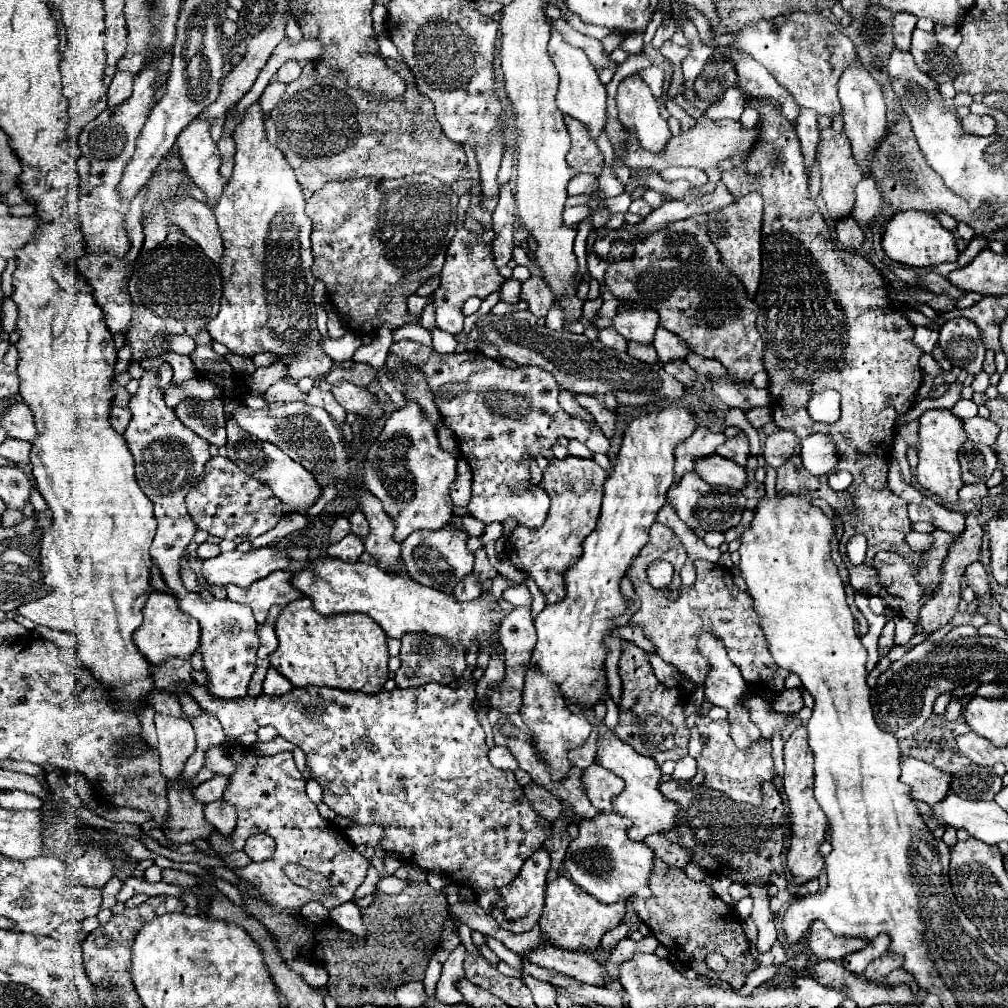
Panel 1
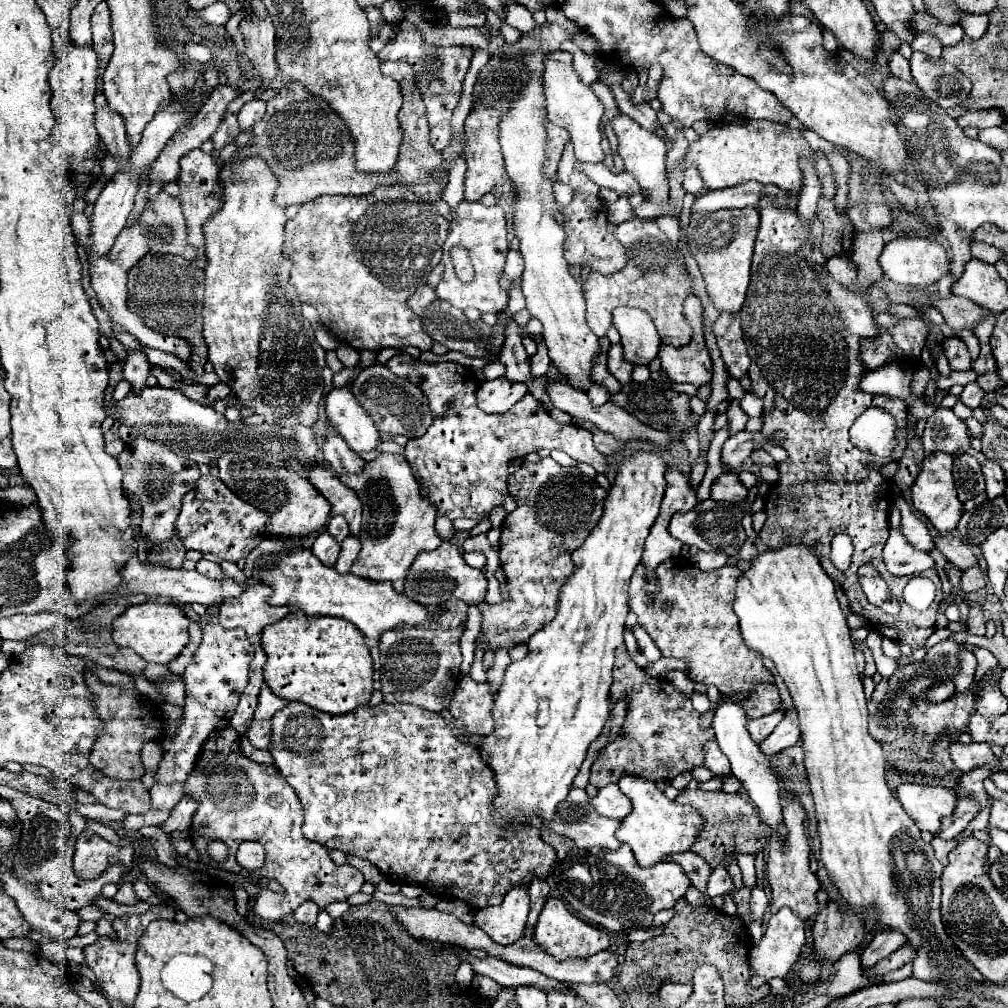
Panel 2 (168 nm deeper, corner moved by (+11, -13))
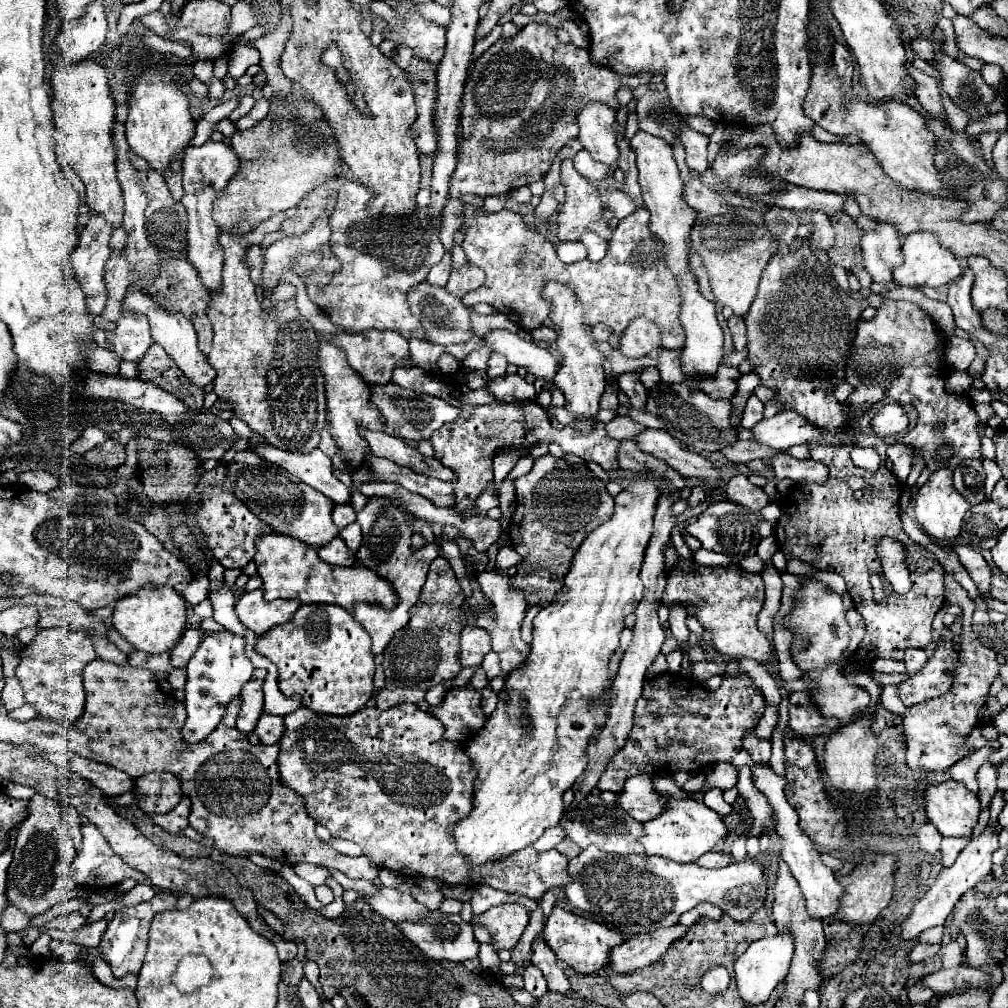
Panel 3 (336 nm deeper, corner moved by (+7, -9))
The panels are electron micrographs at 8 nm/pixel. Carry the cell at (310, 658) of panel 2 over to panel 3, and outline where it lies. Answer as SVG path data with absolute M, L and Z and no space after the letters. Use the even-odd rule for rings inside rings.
M303 604L289 622L279 624L269 632L265 632L263 636L259 636L255 650L261 656L267 656L277 666L279 690L285 696L299 694L303 698L303 706L311 708L313 712L349 716L359 708L363 708L367 700L373 696L375 662L371 652L371 638L347 610L335 604Z

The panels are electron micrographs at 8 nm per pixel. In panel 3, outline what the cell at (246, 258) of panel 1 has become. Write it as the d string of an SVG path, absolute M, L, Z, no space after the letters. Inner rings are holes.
M279 212L267 220L263 220L257 228L253 228L247 234L237 234L229 230L221 230L219 244L225 250L225 266L223 266L223 282L221 288L211 292L211 300L207 306L207 318L213 326L213 348L207 356L209 364L215 368L217 376L213 380L215 392L221 400L227 400L233 404L235 414L249 424L251 430L259 432L261 438L265 438L271 446L287 448L293 452L311 452L317 448L323 422L327 418L327 400L325 400L325 376L319 366L319 336L313 330L311 322L305 320L295 300L275 302L273 310L263 308L265 294L259 296L257 286L249 278L249 268L245 262L247 250L251 246L261 244L265 234L281 230L281 222L285 220L285 212Z

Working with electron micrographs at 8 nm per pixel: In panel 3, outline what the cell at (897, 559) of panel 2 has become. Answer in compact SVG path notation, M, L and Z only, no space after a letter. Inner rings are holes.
M945 572L945 594L949 604L957 604L963 608L963 644L961 644L961 656L959 666L955 672L955 680L951 690L945 696L905 706L897 694L899 684L883 686L881 704L889 712L897 712L903 718L903 730L907 738L907 766L911 770L947 770L963 756L971 754L971 750L965 746L965 736L973 730L973 726L979 724L979 708L985 704L985 698L989 694L989 686L999 676L999 662L997 654L983 646L971 632L971 614L975 610L975 602L967 596L967 592L955 582L953 574Z

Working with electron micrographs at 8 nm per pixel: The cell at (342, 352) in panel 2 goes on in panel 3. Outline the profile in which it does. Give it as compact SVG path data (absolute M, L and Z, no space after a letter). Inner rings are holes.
M367 428L361 430L361 436L367 440L369 450L375 456L387 458L387 460L391 460L399 466L407 466L407 468L411 468L419 474L433 476L433 478L439 478L439 480L445 480L445 482L455 478L455 474L447 466L439 464L439 460L425 458L421 452L417 452L407 442L403 442L395 436L387 436L385 432L369 432Z

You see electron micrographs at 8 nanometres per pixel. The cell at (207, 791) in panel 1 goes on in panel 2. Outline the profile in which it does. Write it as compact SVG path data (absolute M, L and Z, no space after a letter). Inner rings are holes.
M183 796L183 800L179 800L179 804L171 810L171 816L161 824L165 834L171 834L175 830L189 830L191 828L191 818L197 810L199 802L193 798Z

